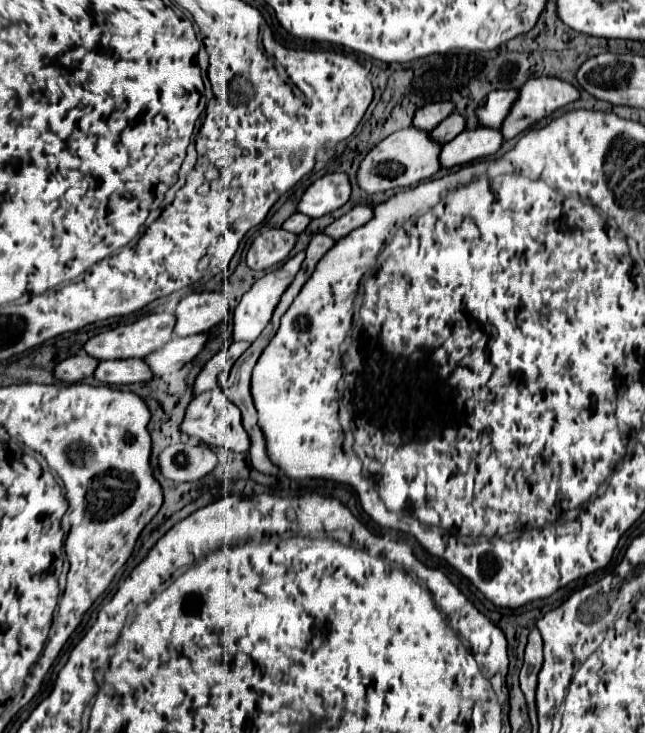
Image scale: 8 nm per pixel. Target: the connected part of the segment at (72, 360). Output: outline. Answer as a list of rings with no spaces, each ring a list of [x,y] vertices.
[[[87,353],[67,357],[55,367],[55,379],[59,383],[79,383],[85,377],[93,375],[93,369],[99,365],[97,359],[89,357]]]

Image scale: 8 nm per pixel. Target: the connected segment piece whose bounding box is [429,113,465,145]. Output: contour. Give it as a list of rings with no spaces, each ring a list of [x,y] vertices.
[[[451,113],[441,125],[437,125],[429,135],[433,135],[433,139],[437,139],[437,143],[445,145],[447,141],[455,139],[461,131],[465,129],[465,119],[457,113]]]

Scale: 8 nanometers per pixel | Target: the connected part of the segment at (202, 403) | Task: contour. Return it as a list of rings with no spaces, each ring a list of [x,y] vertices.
[[[215,387],[213,391],[205,391],[189,403],[185,417],[179,425],[179,431],[189,435],[189,437],[197,437],[199,441],[203,441],[205,445],[211,445],[211,447],[225,447],[225,449],[235,451],[235,453],[243,453],[249,449],[249,437],[247,437],[245,429],[241,427],[241,413],[225,397],[221,387]]]

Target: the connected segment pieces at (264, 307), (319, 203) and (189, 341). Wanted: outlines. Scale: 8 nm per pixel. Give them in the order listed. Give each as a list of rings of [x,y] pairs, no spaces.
[[[303,251],[297,253],[297,255],[293,255],[279,269],[275,269],[275,271],[263,275],[261,279],[257,279],[253,283],[253,287],[241,297],[239,305],[233,311],[233,341],[249,341],[251,343],[251,341],[255,341],[259,337],[259,333],[263,331],[263,327],[269,323],[271,313],[273,313],[273,309],[275,309],[281,293],[287,289],[287,285],[293,281],[293,277],[297,275],[297,271],[301,269],[303,259],[305,259]]]
[[[329,173],[317,179],[313,185],[307,187],[303,193],[297,213],[305,213],[309,217],[323,217],[349,201],[351,183],[345,173]]]
[[[203,333],[189,335],[189,337],[173,337],[161,349],[147,355],[145,363],[149,363],[153,377],[163,377],[163,375],[175,373],[203,349],[205,339],[207,339],[207,335],[203,335]]]

